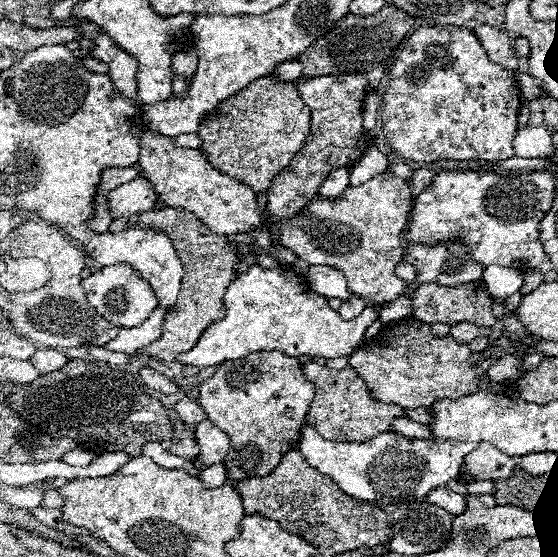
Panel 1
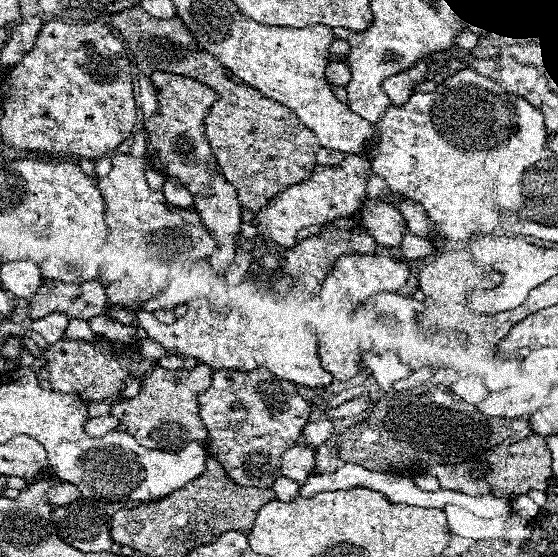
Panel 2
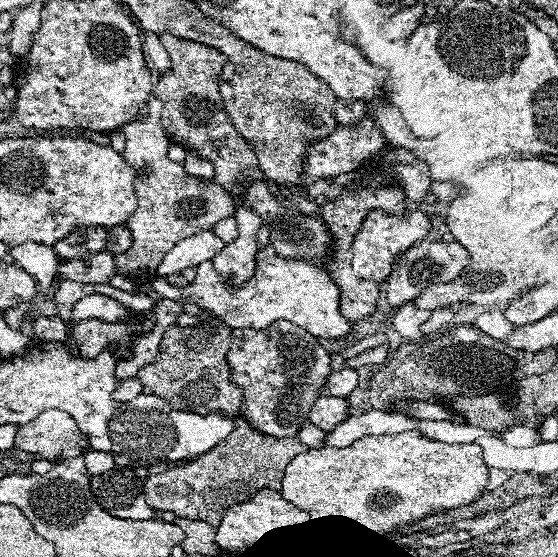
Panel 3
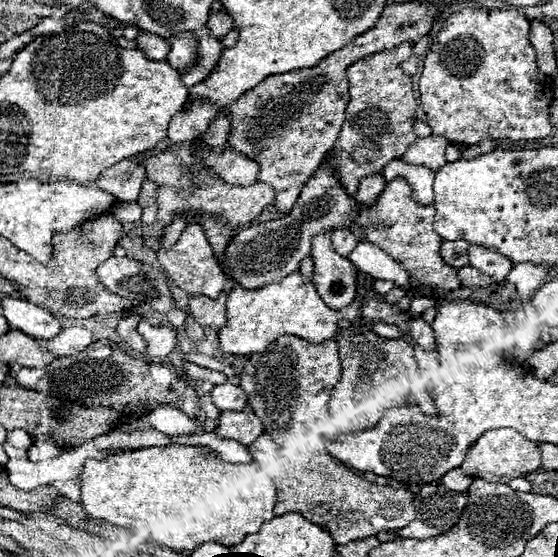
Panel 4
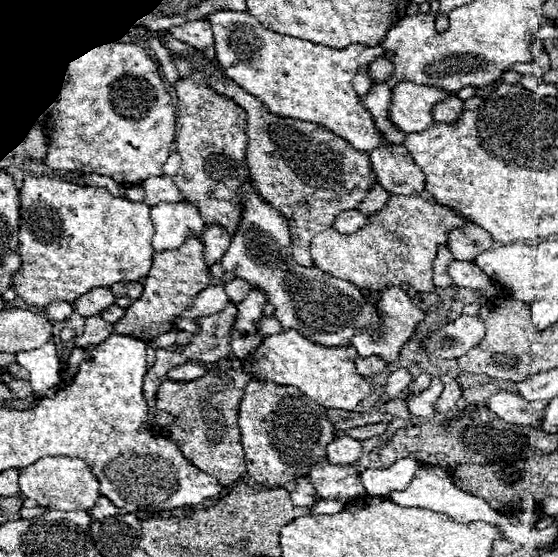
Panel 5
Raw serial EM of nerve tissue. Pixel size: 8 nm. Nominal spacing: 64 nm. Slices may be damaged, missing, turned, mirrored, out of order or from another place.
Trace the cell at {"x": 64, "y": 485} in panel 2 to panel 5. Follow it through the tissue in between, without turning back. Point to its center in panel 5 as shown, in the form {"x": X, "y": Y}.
{"x": 105, "y": 508}

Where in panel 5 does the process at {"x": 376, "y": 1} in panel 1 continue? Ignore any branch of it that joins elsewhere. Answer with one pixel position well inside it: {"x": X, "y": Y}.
{"x": 198, "y": 34}

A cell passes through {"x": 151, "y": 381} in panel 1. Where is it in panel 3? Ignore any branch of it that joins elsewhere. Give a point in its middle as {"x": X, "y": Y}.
{"x": 374, "y": 357}

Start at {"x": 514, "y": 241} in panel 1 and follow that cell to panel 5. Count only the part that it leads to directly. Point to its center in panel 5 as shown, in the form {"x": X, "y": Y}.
{"x": 73, "y": 239}

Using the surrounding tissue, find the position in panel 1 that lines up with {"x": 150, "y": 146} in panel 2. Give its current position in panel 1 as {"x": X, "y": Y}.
{"x": 362, "y": 147}

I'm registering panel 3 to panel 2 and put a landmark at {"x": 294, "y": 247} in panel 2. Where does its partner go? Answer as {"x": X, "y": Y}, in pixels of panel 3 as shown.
{"x": 318, "y": 200}

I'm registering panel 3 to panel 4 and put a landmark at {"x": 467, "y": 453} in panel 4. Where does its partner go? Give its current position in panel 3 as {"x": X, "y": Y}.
{"x": 91, "y": 434}

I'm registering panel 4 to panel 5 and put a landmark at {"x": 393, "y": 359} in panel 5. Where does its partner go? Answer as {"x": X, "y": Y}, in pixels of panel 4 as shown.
{"x": 185, "y": 303}

